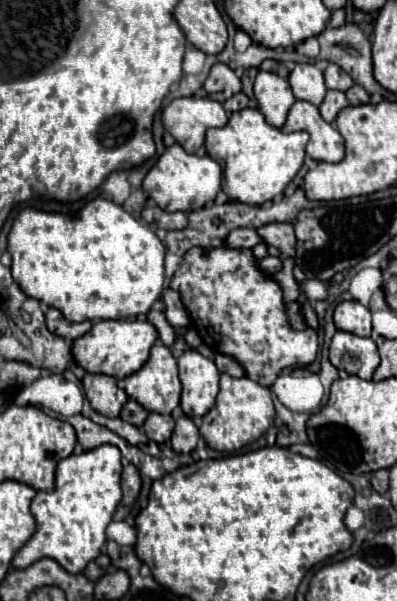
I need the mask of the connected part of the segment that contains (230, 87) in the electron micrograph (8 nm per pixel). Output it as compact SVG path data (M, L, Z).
M216 63L210 69L210 75L208 75L206 83L204 83L204 89L206 89L206 93L208 93L210 99L224 103L232 95L240 93L242 81L240 81L240 77L228 65Z

